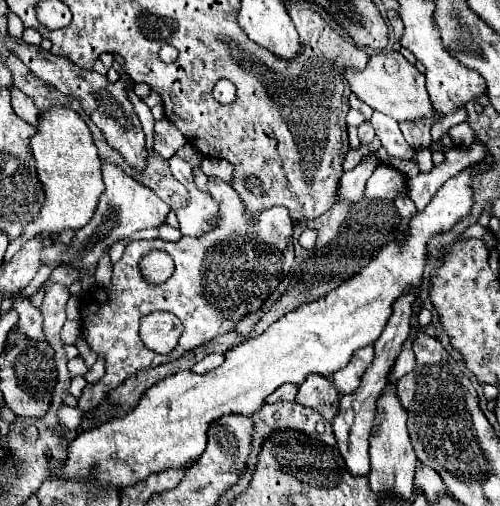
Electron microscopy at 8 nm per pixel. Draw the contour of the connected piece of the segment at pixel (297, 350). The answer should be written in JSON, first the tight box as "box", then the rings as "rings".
{"box":[59,166,475,488],"rings":[[[469,166],[463,174],[447,180],[429,206],[411,220],[403,242],[387,244],[359,274],[345,280],[327,296],[285,314],[261,336],[229,348],[225,362],[213,372],[195,374],[187,370],[167,376],[147,390],[127,414],[111,418],[89,432],[81,432],[69,444],[69,458],[59,476],[91,476],[101,486],[123,488],[171,466],[191,466],[207,446],[209,426],[221,416],[253,416],[281,384],[299,384],[307,374],[329,376],[347,366],[355,350],[377,342],[391,316],[395,298],[407,290],[419,290],[427,240],[451,230],[457,220],[469,214],[473,204],[469,182],[473,174],[475,166]]]}

